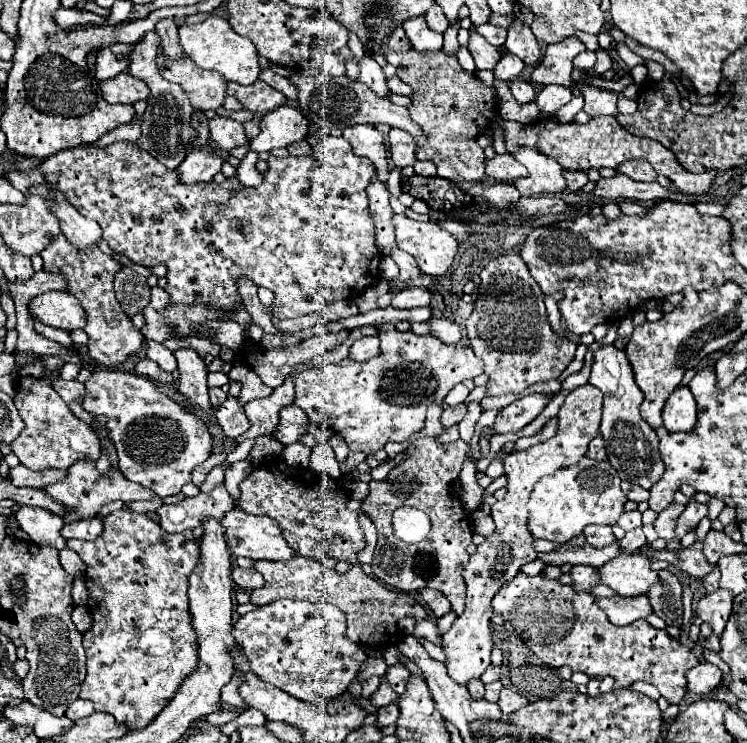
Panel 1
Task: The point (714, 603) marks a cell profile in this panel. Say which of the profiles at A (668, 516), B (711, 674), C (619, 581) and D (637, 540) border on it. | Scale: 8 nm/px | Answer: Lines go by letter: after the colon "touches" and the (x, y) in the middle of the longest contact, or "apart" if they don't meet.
A: apart
B: apart
C: apart
D: apart

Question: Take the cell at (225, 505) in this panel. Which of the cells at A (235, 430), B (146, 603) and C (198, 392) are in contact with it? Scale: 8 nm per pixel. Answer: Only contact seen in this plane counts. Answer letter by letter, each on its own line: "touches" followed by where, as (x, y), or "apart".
A: apart
B: touches (168, 532)
C: apart

